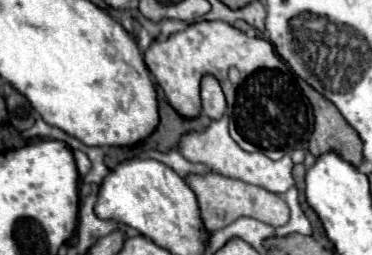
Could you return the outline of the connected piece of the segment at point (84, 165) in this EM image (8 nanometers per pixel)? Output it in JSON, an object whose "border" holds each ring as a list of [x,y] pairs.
{"border":[[[72,150],[72,154],[74,154],[76,168],[78,168],[80,176],[86,176],[86,174],[90,172],[90,168],[92,168],[92,162],[90,162],[90,158],[88,158],[84,152],[80,152],[80,150]]]}

